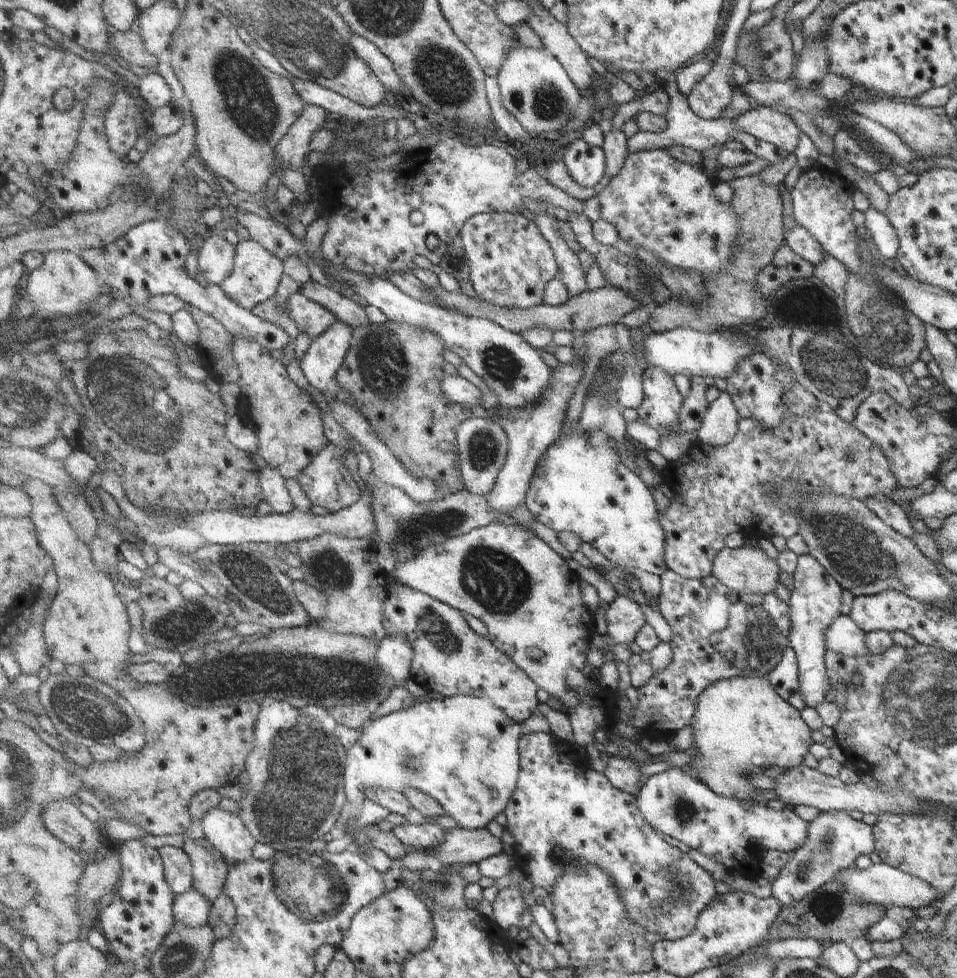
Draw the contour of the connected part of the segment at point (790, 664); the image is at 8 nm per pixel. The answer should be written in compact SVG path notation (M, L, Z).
M787 646L782 650L781 658L775 668L767 672L765 678L779 698L782 698L795 710L800 711L805 704L803 704L803 698L799 696L797 675L796 656L793 650Z

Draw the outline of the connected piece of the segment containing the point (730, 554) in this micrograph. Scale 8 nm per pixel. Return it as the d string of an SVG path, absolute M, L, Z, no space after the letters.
M748 536L745 545L736 549L729 547L723 549L714 558L714 564L711 565L711 575L737 594L773 594L777 584L779 584L777 580L779 566L777 566L775 560L767 557L765 552L761 550L757 539Z

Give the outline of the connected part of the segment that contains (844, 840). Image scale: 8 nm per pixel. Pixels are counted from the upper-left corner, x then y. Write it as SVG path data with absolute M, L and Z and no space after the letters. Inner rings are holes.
M843 810L818 811L817 816L807 824L807 836L803 844L790 852L776 878L770 880L771 894L780 906L792 906L795 901L829 882L839 870L852 867L857 856L874 852L871 827L863 821L852 819Z

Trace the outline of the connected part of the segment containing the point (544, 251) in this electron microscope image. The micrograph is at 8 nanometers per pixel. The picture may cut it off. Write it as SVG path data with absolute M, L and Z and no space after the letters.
M476 214L463 226L460 250L470 264L471 282L483 300L503 308L535 308L543 305L545 288L561 272L551 243L535 221L521 214Z

